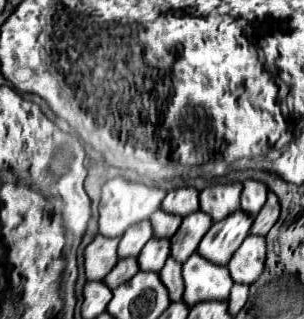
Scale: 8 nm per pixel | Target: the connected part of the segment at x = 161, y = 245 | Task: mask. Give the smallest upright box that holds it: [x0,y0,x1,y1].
[136,238,170,272]

